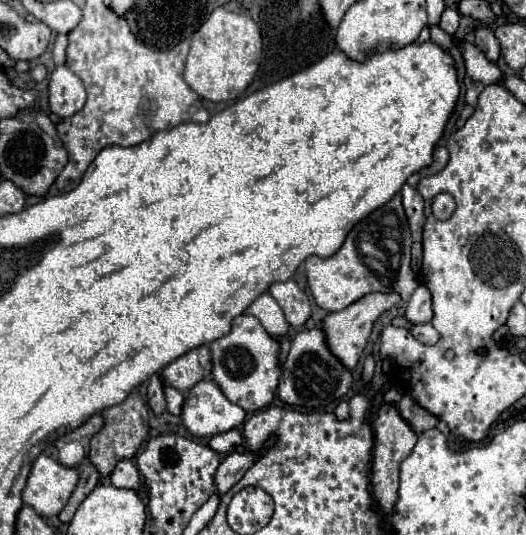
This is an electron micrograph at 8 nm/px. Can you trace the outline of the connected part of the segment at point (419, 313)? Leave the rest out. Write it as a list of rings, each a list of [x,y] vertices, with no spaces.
[[[418,286],[406,306],[406,320],[410,324],[426,324],[432,320],[432,296],[426,286]]]

